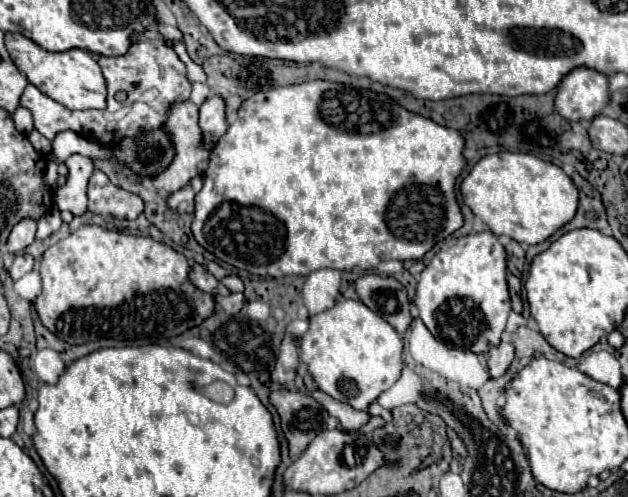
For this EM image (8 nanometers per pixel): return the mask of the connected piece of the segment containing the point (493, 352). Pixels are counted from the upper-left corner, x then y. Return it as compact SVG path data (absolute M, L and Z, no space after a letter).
M506 330L502 334L502 342L494 348L490 348L490 358L488 358L488 368L490 368L490 374L492 378L500 378L506 374L506 370L510 368L512 360L516 356L516 350L514 350L514 342L512 342L512 332Z

